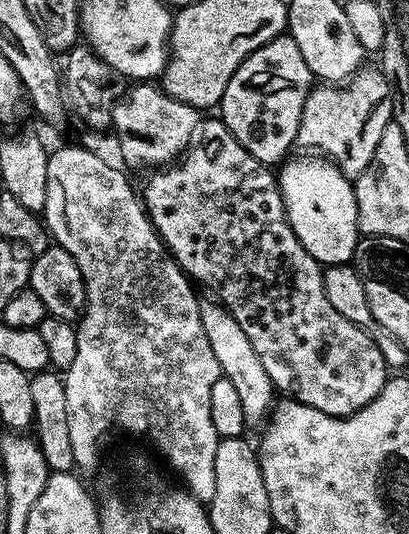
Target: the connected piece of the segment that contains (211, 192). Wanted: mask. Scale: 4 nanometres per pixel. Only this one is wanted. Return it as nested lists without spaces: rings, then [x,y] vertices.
[[[216,116],[198,120],[195,131],[189,140],[189,147],[185,150],[179,163],[170,164],[168,167],[158,168],[145,181],[145,193],[143,192],[143,204],[146,213],[149,214],[149,221],[155,227],[155,231],[161,236],[161,242],[169,250],[169,256],[177,262],[178,267],[184,271],[185,276],[192,279],[198,286],[210,289],[212,296],[220,304],[228,309],[229,314],[243,327],[243,335],[251,339],[251,347],[255,349],[255,355],[259,357],[259,363],[263,363],[263,371],[271,379],[274,390],[286,398],[303,403],[307,407],[315,407],[315,411],[323,411],[332,417],[349,417],[355,411],[359,411],[371,399],[379,395],[379,391],[384,387],[387,380],[387,366],[383,355],[379,351],[376,340],[368,337],[366,330],[362,326],[351,323],[331,307],[325,294],[325,276],[321,262],[314,257],[299,243],[293,228],[285,219],[285,205],[281,202],[278,182],[275,180],[268,168],[256,161],[253,156],[246,151],[242,145],[231,135],[231,131],[225,122]]]

